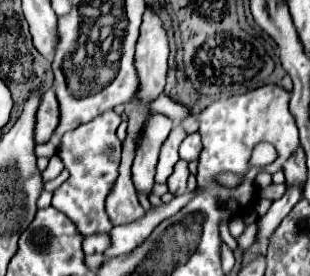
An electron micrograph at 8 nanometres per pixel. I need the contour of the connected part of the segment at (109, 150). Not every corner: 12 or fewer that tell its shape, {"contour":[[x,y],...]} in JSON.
{"contour":[[105,111],[67,131],[69,179],[53,193],[83,237],[109,233],[121,117]]}

